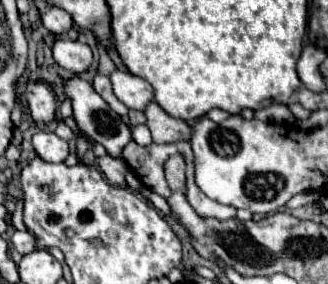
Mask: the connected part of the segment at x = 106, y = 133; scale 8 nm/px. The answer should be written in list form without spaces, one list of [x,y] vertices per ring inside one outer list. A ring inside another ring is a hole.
[[[74,76],[70,80],[64,82],[66,86],[66,94],[70,96],[72,100],[72,108],[74,108],[74,120],[78,124],[78,128],[96,144],[102,144],[108,152],[108,156],[116,158],[116,160],[122,160],[122,150],[128,142],[132,142],[132,132],[130,128],[122,122],[122,118],[104,102],[104,98],[100,94],[96,94],[96,90],[92,88],[90,82],[86,82],[84,78],[80,76]]]

